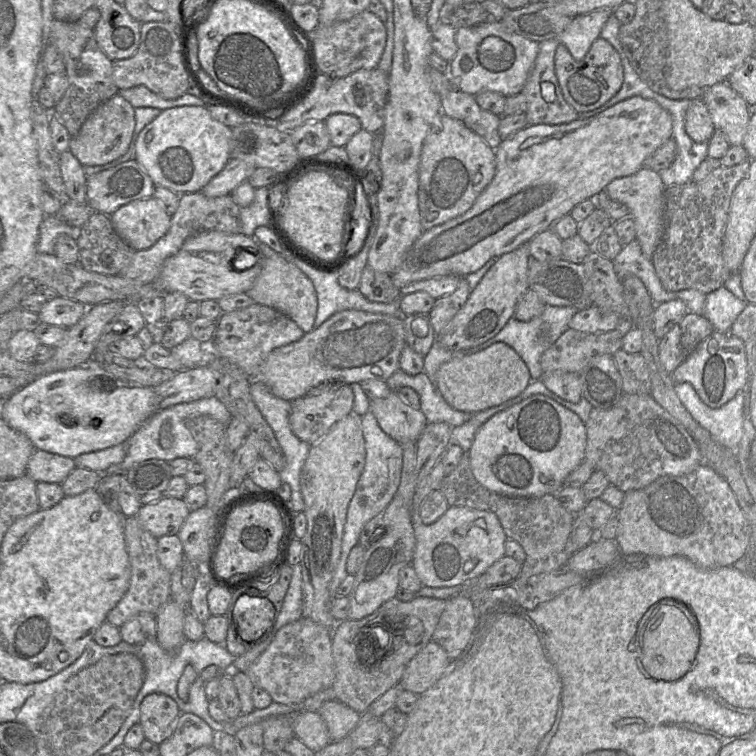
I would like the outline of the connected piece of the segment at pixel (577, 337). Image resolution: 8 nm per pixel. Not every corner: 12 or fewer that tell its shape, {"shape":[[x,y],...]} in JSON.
{"shape":[[569,328],[542,354],[543,373],[580,373],[594,357],[614,355],[616,329]]}

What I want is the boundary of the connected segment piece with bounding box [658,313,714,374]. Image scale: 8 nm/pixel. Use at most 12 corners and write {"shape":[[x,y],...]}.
{"shape":[[688,313],[659,341],[672,374],[713,332]]}

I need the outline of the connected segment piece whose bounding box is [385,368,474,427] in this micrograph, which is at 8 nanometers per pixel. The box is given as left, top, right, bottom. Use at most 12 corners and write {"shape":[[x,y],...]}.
{"shape":[[399,368],[385,382],[413,388],[428,423],[455,427],[474,414],[450,406],[425,372]]}

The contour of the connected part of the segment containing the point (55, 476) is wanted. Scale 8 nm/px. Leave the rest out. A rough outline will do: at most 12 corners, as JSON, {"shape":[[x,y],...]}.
{"shape":[[36,449],[26,474],[61,484],[76,467],[71,457]]}

